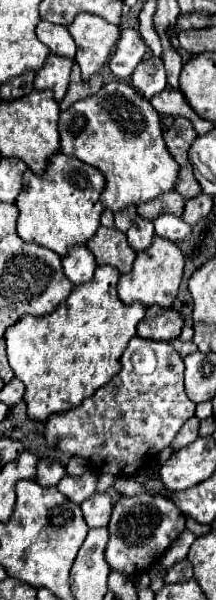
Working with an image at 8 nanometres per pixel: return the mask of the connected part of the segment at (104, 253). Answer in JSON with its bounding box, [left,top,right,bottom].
[87,227,137,273]

